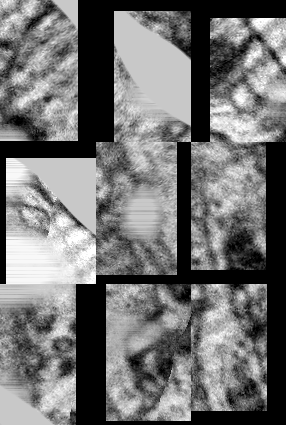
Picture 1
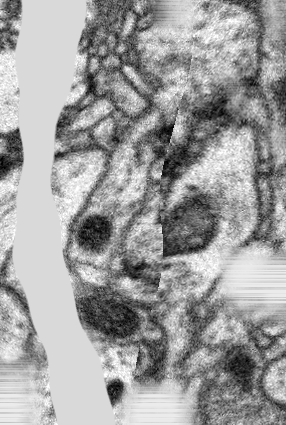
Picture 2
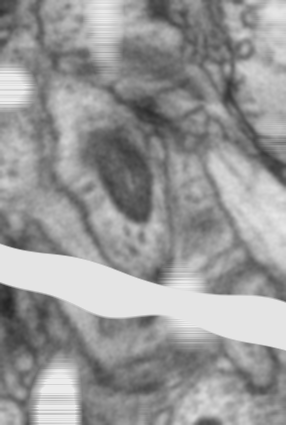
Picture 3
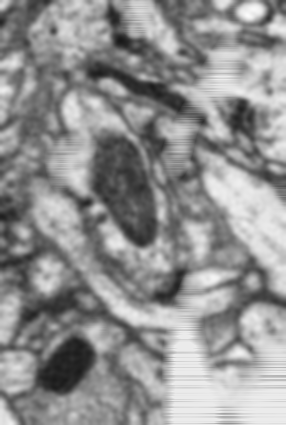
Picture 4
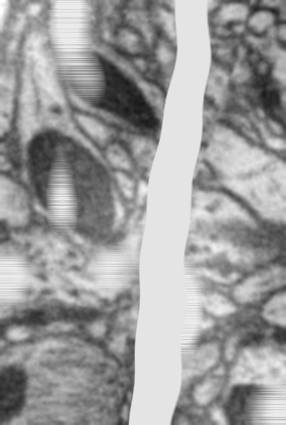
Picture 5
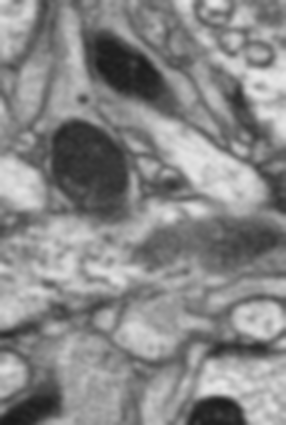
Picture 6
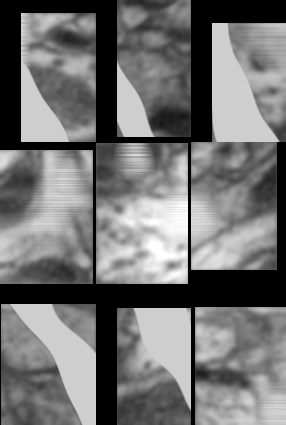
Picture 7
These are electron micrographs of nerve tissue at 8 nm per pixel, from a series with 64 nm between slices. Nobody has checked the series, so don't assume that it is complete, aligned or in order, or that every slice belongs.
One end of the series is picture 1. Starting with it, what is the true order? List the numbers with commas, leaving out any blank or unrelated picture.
1, 2, 3, 4, 5, 6, 7

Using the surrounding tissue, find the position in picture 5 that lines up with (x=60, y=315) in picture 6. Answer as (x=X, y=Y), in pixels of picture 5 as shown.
(x=34, y=323)

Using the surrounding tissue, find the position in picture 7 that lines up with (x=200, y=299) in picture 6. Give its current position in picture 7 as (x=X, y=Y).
(x=270, y=327)

